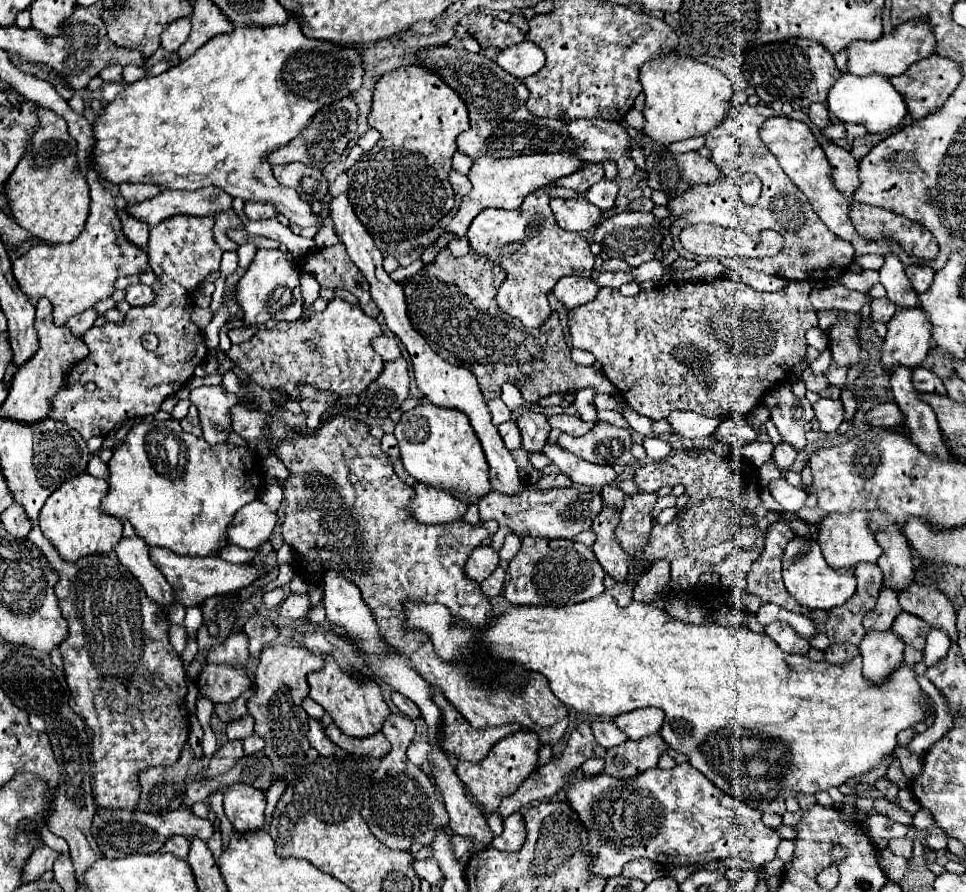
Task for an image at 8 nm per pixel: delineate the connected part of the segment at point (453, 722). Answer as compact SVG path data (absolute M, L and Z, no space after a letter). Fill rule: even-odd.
M434 691L434 701L438 703L442 711L442 721L444 721L444 739L442 747L446 753L458 755L462 761L472 761L478 763L484 755L488 755L490 747L500 741L502 737L520 731L520 725L502 725L494 729L476 729L460 717L458 709L448 705L448 699L444 693Z

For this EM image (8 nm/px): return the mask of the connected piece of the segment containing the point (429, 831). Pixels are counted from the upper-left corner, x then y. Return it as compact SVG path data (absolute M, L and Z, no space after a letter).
M390 713L384 721L382 733L392 743L390 753L382 757L380 767L372 775L372 787L364 797L362 815L370 827L370 831L390 849L410 851L420 849L432 843L436 827L446 825L446 809L436 793L430 777L416 765L412 765L406 757L406 749L414 739L416 725L412 719L402 717L398 713Z

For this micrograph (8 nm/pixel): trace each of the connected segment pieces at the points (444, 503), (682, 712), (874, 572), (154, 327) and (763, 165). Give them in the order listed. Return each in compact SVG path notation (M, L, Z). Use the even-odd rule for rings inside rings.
M416 483L414 489L416 497L410 503L410 511L422 523L428 525L452 523L456 519L462 519L468 509L468 505L464 505L464 501L456 501L452 493L436 489L428 483Z
M602 593L600 597L594 597L584 603L568 605L568 607L514 607L510 605L496 621L492 619L490 627L482 631L482 641L486 643L486 651L496 657L500 663L520 663L532 671L540 671L546 675L550 681L552 693L566 705L572 707L580 713L590 713L590 715L608 715L616 717L622 713L628 713L630 709L640 709L640 707L660 707L666 713L664 725L662 725L662 737L664 741L676 749L676 751L688 751L690 765L702 771L718 789L724 793L732 795L738 801L744 801L748 807L754 807L762 813L776 813L784 815L786 811L786 797L796 797L800 791L802 793L816 793L816 791L828 791L830 787L840 787L848 779L856 779L876 765L884 757L888 757L896 743L896 735L902 729L912 729L916 723L926 719L926 713L930 711L928 697L922 691L922 687L916 681L916 671L914 665L902 663L900 669L894 669L884 681L872 683L862 675L862 657L854 657L852 661L844 665L832 665L828 661L812 661L808 655L796 655L796 653L784 653L776 641L772 641L766 633L756 633L748 627L736 629L736 627L724 627L718 623L710 625L692 625L684 623L680 619L674 619L666 611L650 605L650 603L638 603L632 601L628 607L618 607L616 599L610 593Z
M862 563L854 569L858 587L856 593L840 607L832 609L826 619L826 635L830 641L848 641L852 645L858 645L864 637L864 625L862 619L866 611L870 611L876 605L878 593L880 593L880 581L884 579L878 565Z
M168 217L168 221L160 221L160 225L150 227L150 241L148 241L148 259L152 271L160 277L160 283L154 285L156 301L148 307L132 307L122 323L106 323L102 327L92 327L83 336L89 353L88 357L80 363L76 363L66 377L64 387L56 397L52 397L52 417L66 421L68 427L76 429L86 441L90 437L106 437L108 431L124 423L128 417L140 417L140 415L152 415L160 409L162 401L176 391L180 391L186 381L194 375L194 369L204 361L208 349L204 345L202 331L190 321L192 303L188 299L188 291L196 289L204 281L204 277L212 271L220 269L220 257L222 249L214 243L212 237L214 221L212 217ZM154 331L160 339L160 345L156 351L146 351L142 347L142 335ZM92 381L96 389L88 393L84 385Z
M732 105L724 117L724 121L706 135L706 147L712 149L712 161L720 169L720 181L712 185L696 185L684 191L680 197L670 199L670 209L690 209L688 223L700 223L700 213L708 215L708 225L718 225L724 229L732 229L736 233L746 235L748 239L756 241L762 231L774 229L780 231L786 239L784 251L774 257L703 257L719 262L737 271L737 268L752 267L766 275L776 275L788 281L816 281L816 279L834 279L842 277L850 263L854 261L854 249L848 241L836 237L812 211L812 205L796 189L796 185L784 175L780 165L776 163L774 155L768 147L760 141L758 129L762 121L777 116L768 105ZM754 171L762 181L762 195L756 205L746 205L740 197L740 173Z

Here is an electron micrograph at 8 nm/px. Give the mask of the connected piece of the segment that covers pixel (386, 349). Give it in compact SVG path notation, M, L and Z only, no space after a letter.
M382 335L382 337L374 339L374 349L384 361L394 361L400 357L400 349L398 349L398 343L394 337Z

